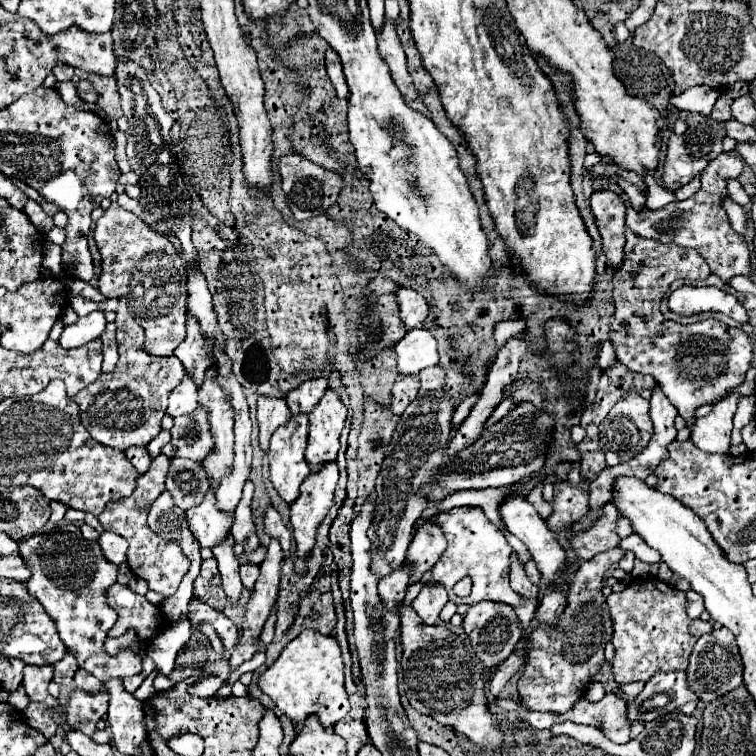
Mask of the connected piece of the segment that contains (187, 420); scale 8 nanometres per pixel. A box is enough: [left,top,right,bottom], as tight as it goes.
[162,408,214,466]

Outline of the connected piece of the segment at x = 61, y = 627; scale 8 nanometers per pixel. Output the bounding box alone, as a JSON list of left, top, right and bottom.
[20,524,142,682]

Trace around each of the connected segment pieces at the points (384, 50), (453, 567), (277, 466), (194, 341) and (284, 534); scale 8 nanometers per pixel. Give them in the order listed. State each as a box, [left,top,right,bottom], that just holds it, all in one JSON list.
[[378,20,418,100],[426,508,522,606],[268,414,310,504],[174,316,210,388],[264,506,292,554]]

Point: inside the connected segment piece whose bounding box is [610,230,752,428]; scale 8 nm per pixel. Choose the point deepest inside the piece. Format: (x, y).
(695, 364)

